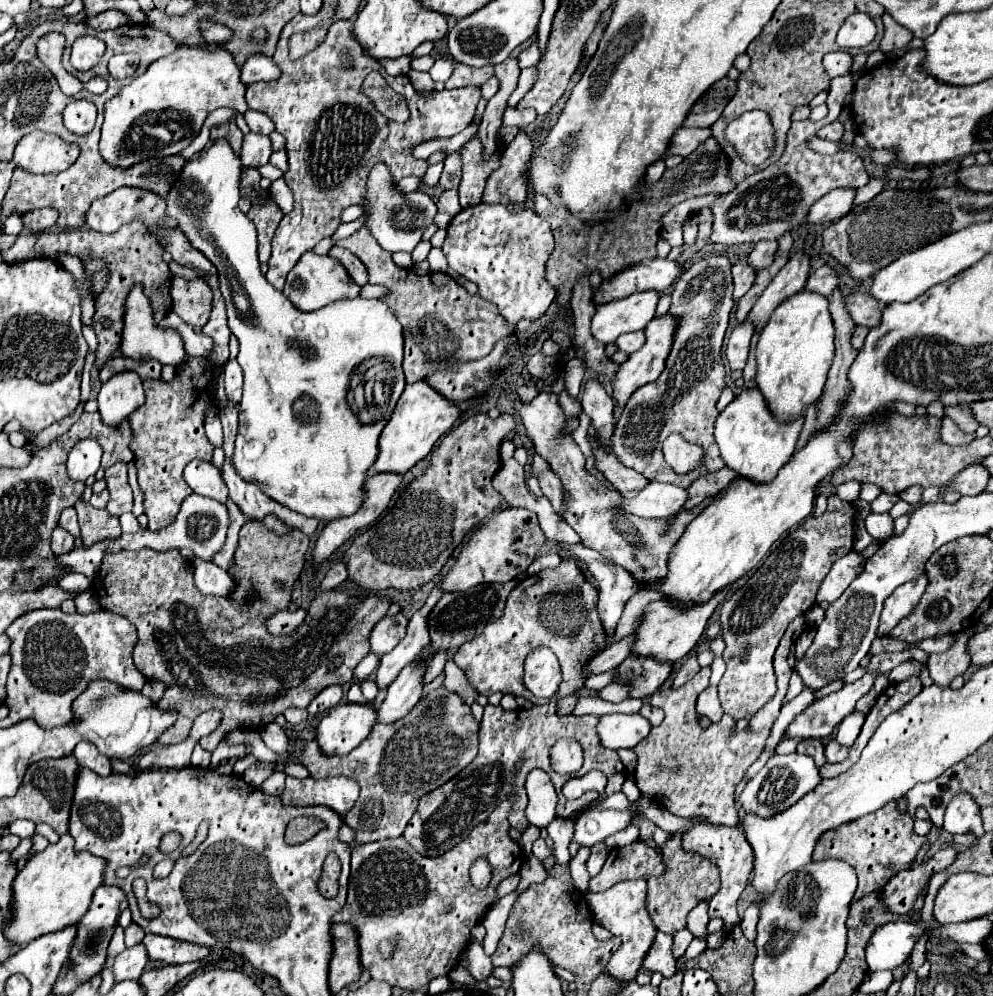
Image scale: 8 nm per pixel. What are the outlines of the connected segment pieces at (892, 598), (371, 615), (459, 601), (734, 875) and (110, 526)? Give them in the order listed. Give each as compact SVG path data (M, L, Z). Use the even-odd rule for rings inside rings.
M922 574L918 580L900 586L896 592L892 592L884 600L884 608L882 608L882 614L880 614L880 624L878 624L878 630L876 630L878 638L890 636L892 628L896 628L896 624L912 612L912 608L918 604L920 596L926 590L926 584L928 584L926 574Z
M246 522L240 530L240 542L238 542L238 548L236 548L236 554L234 554L234 564L230 566L230 576L234 578L236 582L236 588L232 594L228 596L204 596L196 590L196 586L192 584L192 566L188 560L184 560L180 556L178 550L172 550L172 552L156 552L152 548L142 548L138 552L134 550L120 550L120 552L114 552L114 554L104 554L104 560L98 568L98 574L94 578L94 592L98 594L98 600L102 604L102 608L106 610L112 610L124 618L128 618L136 630L138 630L138 644L136 644L136 650L134 650L134 664L136 668L140 670L142 676L146 676L148 680L158 680L166 686L164 690L164 696L158 700L158 708L160 710L170 710L170 712L176 712L176 722L172 724L172 728L168 728L168 732L164 732L164 736L160 736L158 744L178 744L182 740L188 738L190 734L190 728L194 724L194 720L202 714L202 712L208 712L208 710L218 710L222 712L222 720L220 724L224 726L222 732L228 732L228 730L262 730L264 726L268 726L270 722L274 722L276 716L284 714L286 708L308 708L308 704L328 686L332 684L346 684L352 680L354 676L354 668L360 664L360 660L368 654L368 636L370 636L370 630L376 626L376 620L380 620L388 606L390 606L390 600L388 598L380 598L380 596L366 596L366 594L356 594L356 592L348 592L348 590L338 590L338 600L332 598L332 602L328 602L328 608L320 608L320 596L312 602L312 608L310 608L310 614L308 618L296 628L292 630L290 634L284 634L284 636L272 636L266 628L266 620L270 616L274 616L276 612L280 610L288 610L290 602L292 602L292 586L294 582L298 580L300 572L304 570L304 552L308 552L310 548L310 538L306 534L302 534L300 530L294 530L284 538L278 538L278 536L268 536L268 532L256 522Z
M506 582L506 584L480 584L474 588L468 588L466 592L450 592L440 598L440 602L434 606L430 614L430 644L434 650L456 650L466 640L472 640L474 636L482 634L484 626L496 618L500 618L504 610L504 600L512 592L512 588L518 582Z
M698 824L694 826L694 834L686 832L682 834L682 848L686 850L694 850L700 852L702 856L706 856L708 860L712 860L714 864L718 864L720 868L720 878L722 878L722 888L718 890L718 894L710 900L710 910L708 916L722 916L724 918L724 930L730 932L736 924L740 924L740 918L736 914L736 900L740 898L742 890L746 888L746 884L750 882L752 876L752 868L754 868L754 854L752 848L744 836L744 832L740 832L740 828L736 826L714 826L714 824Z
M81 497L74 508L78 512L82 542L86 548L90 548L90 544L96 544L100 540L120 538L122 530L120 530L119 518L108 516L106 509L92 508L92 505L84 502Z

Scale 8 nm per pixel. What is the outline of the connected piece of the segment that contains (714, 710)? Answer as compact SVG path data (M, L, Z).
M716 686L707 687L699 696L696 710L700 715L707 715L713 723L718 722L723 716Z

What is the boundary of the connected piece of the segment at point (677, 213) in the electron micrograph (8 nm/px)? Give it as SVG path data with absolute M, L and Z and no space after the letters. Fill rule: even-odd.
M702 196L702 198L690 198L690 200L684 200L684 202L672 206L672 208L670 208L658 222L660 222L662 228L666 228L666 226L670 226L670 224L674 224L674 222L684 224L684 222L688 220L688 216L700 212L702 208L710 208L710 206L714 204L716 198L718 198L718 196Z

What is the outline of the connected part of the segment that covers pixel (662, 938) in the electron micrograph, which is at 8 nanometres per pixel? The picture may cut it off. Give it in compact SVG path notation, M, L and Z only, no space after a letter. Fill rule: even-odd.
M656 932L656 940L652 942L652 948L648 950L648 958L644 958L644 968L650 972L660 972L664 978L670 978L676 968L676 960L672 956L672 936L664 932Z

